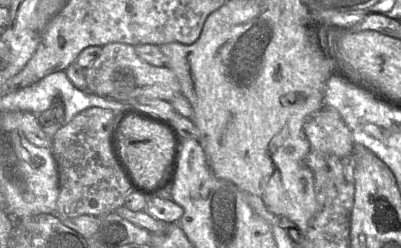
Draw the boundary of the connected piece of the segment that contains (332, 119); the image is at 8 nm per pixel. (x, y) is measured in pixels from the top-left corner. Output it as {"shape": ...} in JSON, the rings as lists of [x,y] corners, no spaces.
{"shape":[[[324,106],[309,116],[304,133],[311,149],[343,159],[353,153],[352,134],[337,110]]]}

